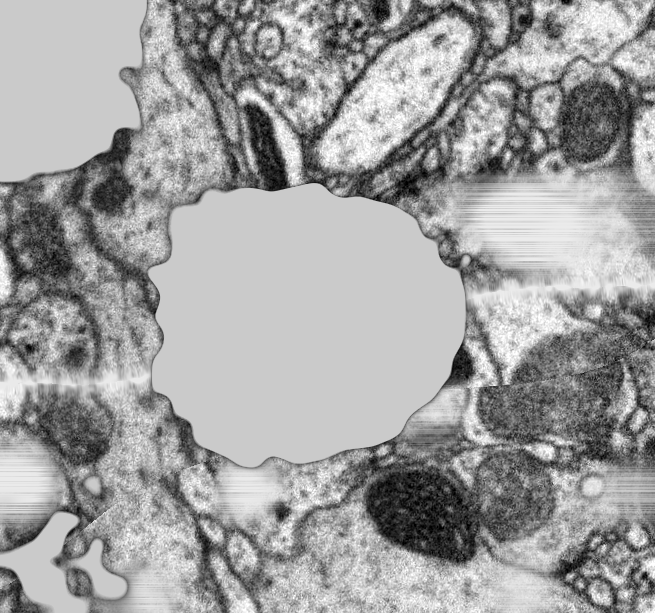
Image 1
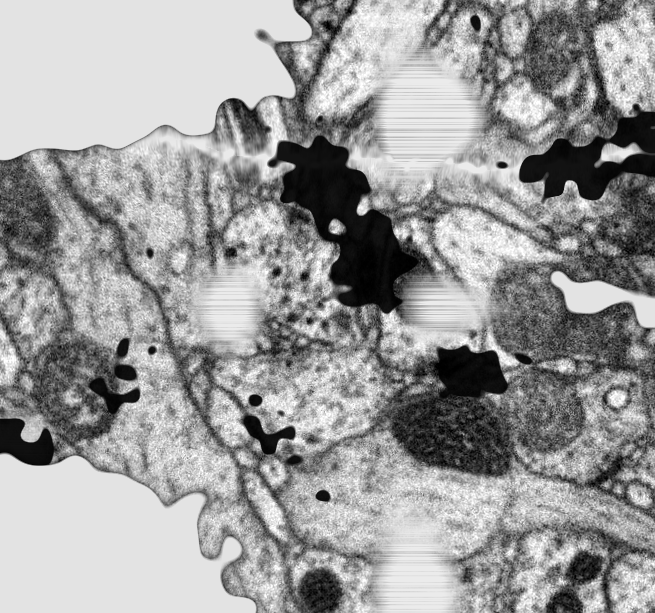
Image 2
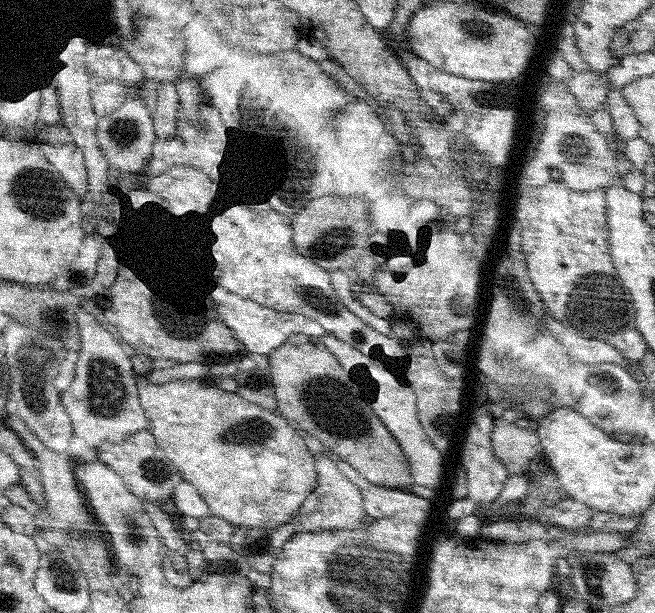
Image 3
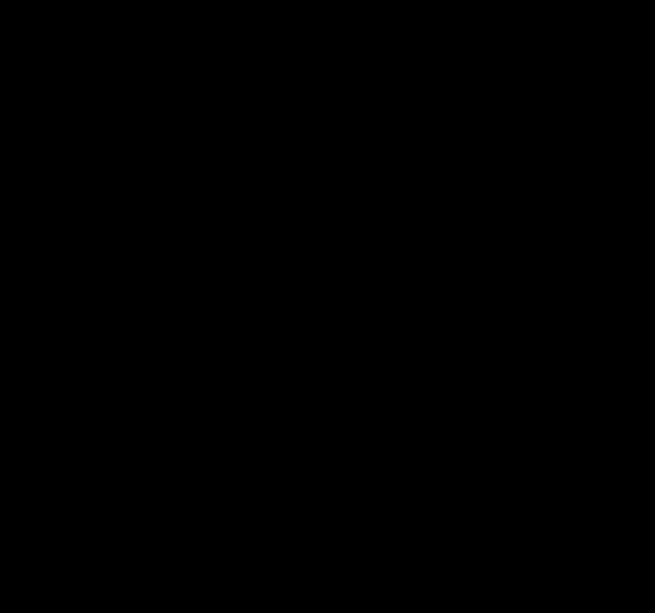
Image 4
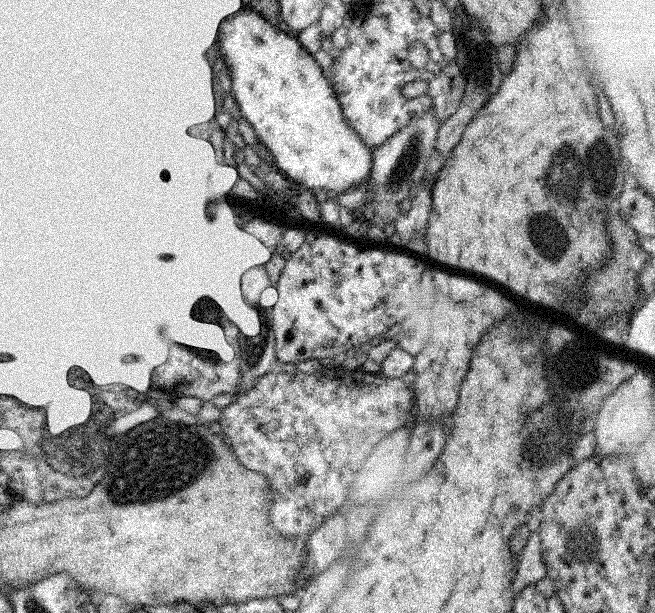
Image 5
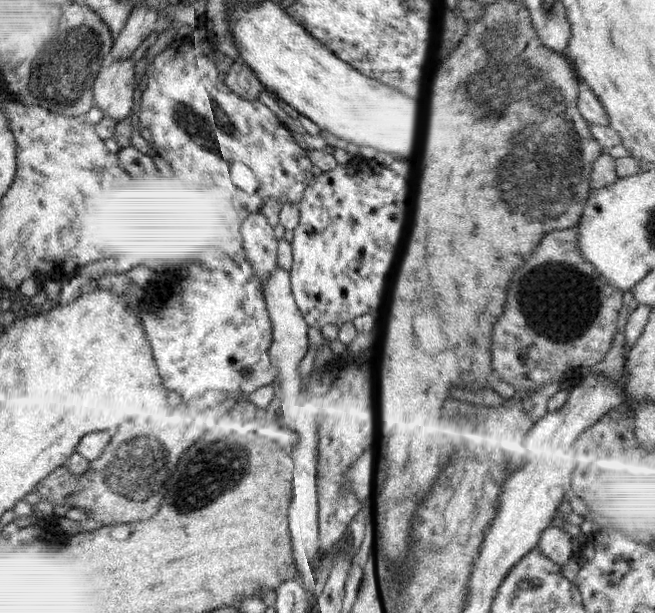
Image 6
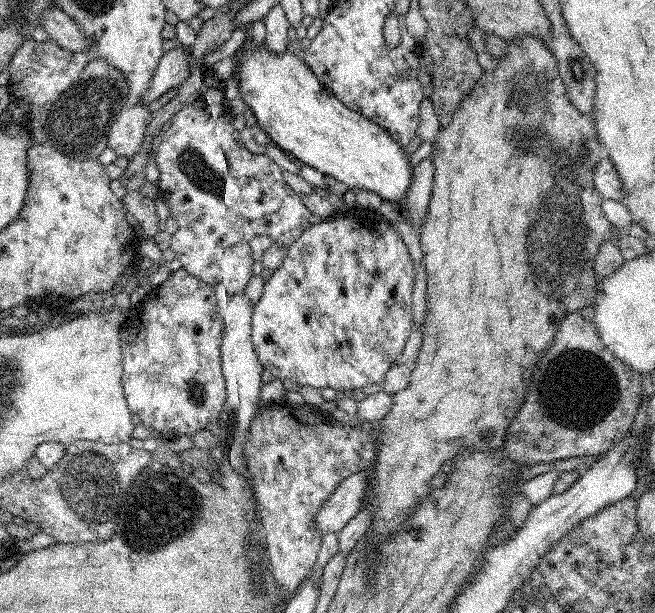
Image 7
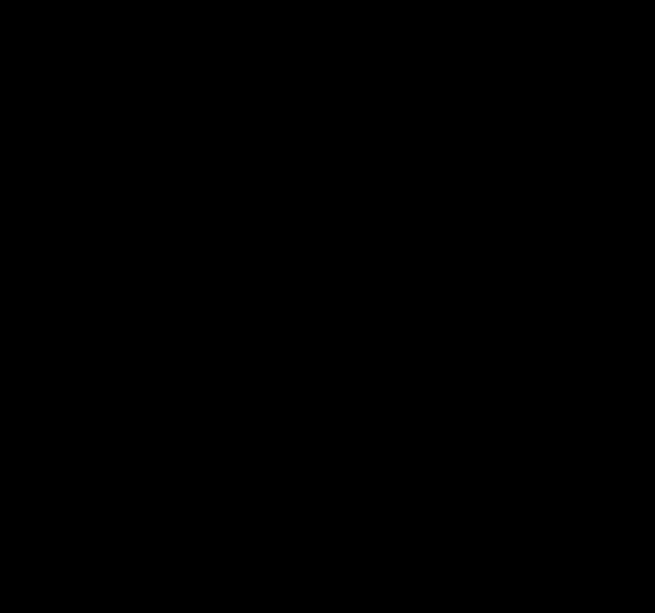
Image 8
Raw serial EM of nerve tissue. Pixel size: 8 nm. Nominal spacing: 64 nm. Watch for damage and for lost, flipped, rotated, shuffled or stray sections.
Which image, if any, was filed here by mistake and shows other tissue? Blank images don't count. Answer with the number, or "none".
3

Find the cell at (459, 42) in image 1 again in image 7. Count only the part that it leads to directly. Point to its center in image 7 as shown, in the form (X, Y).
(303, 118)

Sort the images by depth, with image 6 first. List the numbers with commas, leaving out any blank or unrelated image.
6, 7, 5, 1, 2

